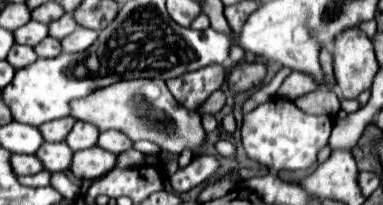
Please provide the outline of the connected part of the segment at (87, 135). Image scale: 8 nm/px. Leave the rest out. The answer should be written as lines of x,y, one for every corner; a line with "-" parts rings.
76,122
74,128
70,130
68,138
66,138
66,144
78,152
78,150
86,150
86,148
92,148
96,146
98,142
98,136
100,136
100,130
86,124
86,122

